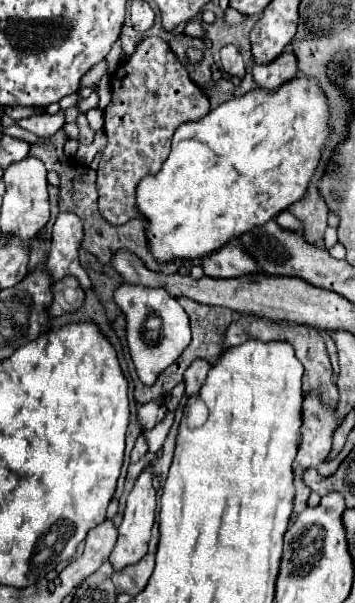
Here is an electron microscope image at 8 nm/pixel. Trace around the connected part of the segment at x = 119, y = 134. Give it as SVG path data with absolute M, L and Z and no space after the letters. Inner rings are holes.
M143 37L137 45L133 55L125 57L115 73L111 75L111 103L105 109L105 135L107 147L103 149L103 157L97 169L97 191L99 191L99 211L103 219L113 225L123 225L133 217L141 217L135 205L135 191L143 177L155 175L161 165L165 163L171 151L171 137L175 129L185 121L195 121L209 113L209 99L201 91L201 87L189 77L185 65L177 59L171 51L169 43L161 37Z

